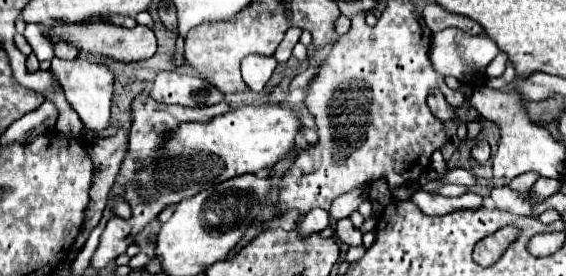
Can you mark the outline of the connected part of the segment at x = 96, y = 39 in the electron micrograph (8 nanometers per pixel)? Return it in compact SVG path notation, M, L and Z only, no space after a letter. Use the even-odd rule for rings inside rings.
M93 23L89 27L85 27L85 25L61 25L61 27L53 27L49 31L49 41L53 41L53 43L65 41L69 45L75 45L79 49L79 55L107 57L107 59L115 59L115 61L123 61L123 63L149 59L157 51L155 33L145 25L137 25L133 29L111 27L111 25L105 25L105 23Z

